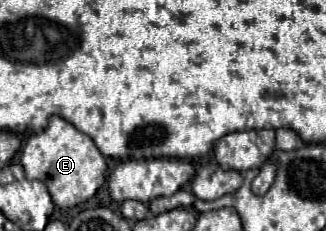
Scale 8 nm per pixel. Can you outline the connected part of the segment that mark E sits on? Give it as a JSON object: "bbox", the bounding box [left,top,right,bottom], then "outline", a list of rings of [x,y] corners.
{"bbox":[21,116,107,208],"outline":[[[59,116],[49,118],[49,126],[41,134],[33,134],[21,150],[21,164],[27,178],[39,178],[51,192],[53,202],[59,208],[73,208],[87,202],[105,182],[107,160],[95,146],[95,142],[79,132],[71,122]]]}

